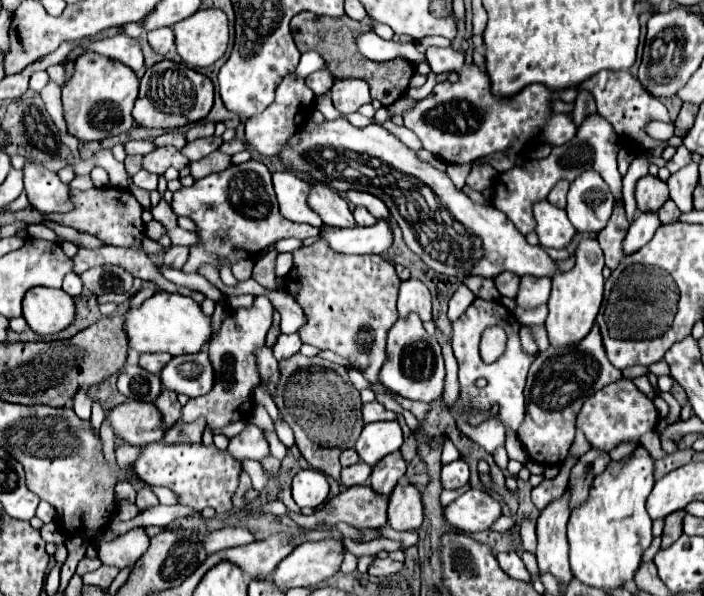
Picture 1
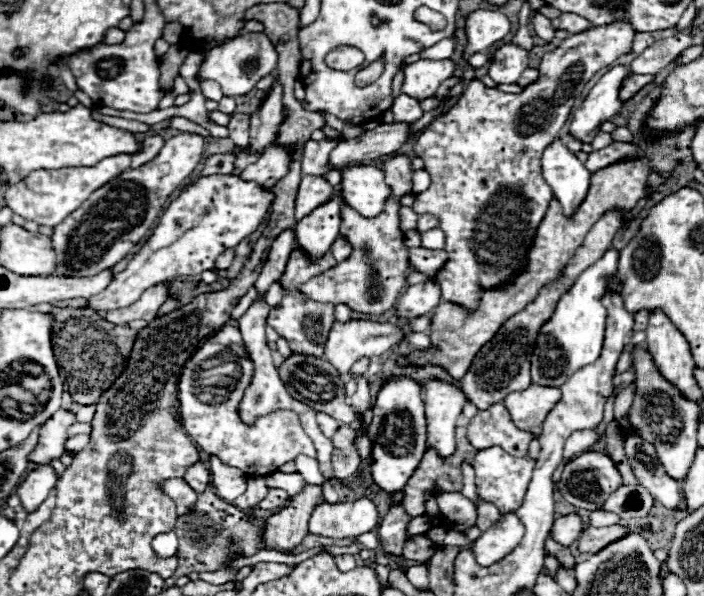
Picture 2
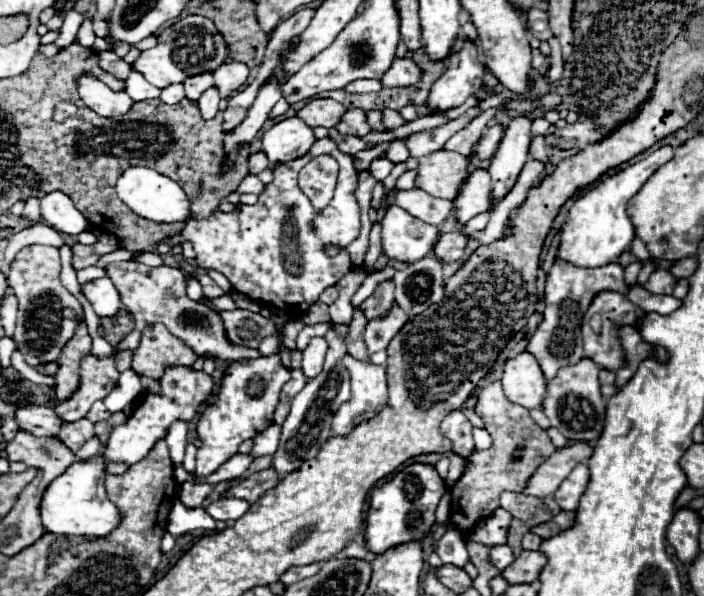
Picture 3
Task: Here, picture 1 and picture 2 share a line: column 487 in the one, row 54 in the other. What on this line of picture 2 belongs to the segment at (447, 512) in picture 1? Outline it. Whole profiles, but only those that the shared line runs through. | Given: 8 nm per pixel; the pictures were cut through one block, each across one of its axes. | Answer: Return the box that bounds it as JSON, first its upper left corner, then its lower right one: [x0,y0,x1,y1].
[488,42,530,84]

